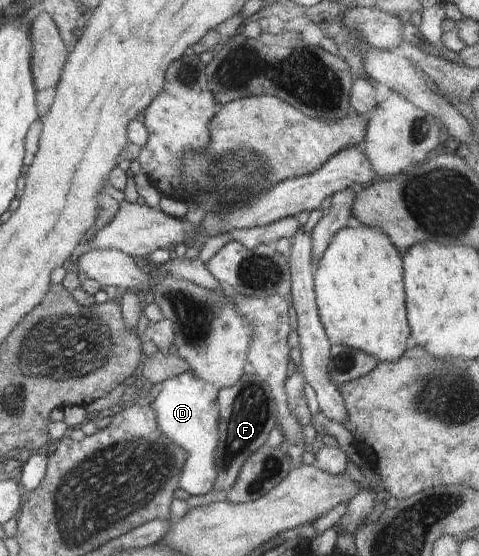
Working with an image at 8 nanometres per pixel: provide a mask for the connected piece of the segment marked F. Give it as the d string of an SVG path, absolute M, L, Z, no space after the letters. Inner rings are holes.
M255 372L245 374L230 388L220 388L219 403L219 438L216 446L216 479L211 491L229 490L234 485L242 464L259 447L266 443L268 433L279 427L277 405L271 387Z

